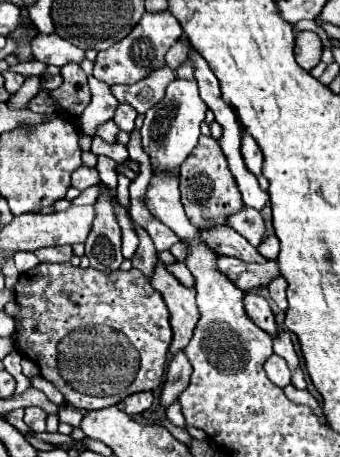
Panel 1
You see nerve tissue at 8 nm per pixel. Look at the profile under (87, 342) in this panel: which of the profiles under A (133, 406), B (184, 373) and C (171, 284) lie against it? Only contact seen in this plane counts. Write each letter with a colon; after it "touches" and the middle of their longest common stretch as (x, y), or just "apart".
A: touches (134, 393)
B: touches (164, 376)
C: touches (167, 311)

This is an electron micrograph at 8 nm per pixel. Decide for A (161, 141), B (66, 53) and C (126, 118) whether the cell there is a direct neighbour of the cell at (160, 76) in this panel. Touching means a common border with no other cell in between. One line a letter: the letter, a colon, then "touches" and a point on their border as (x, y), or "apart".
A: touches (162, 97)
B: apart
C: touches (129, 105)

